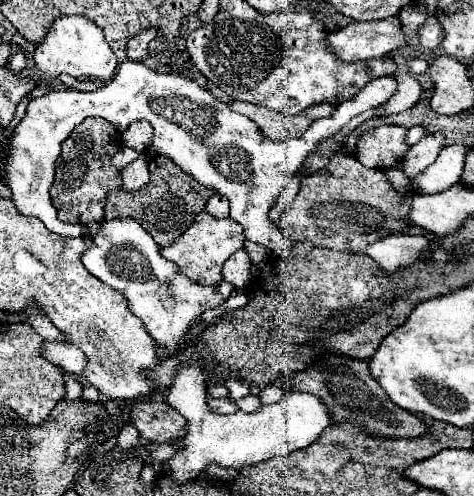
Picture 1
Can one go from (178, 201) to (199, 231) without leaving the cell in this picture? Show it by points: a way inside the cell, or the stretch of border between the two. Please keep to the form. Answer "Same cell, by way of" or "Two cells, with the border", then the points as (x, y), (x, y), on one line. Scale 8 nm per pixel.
Two cells, with the border (161, 248), (170, 246), (176, 238), (179, 238), (194, 223), (196, 216), (200, 212), (205, 211)

